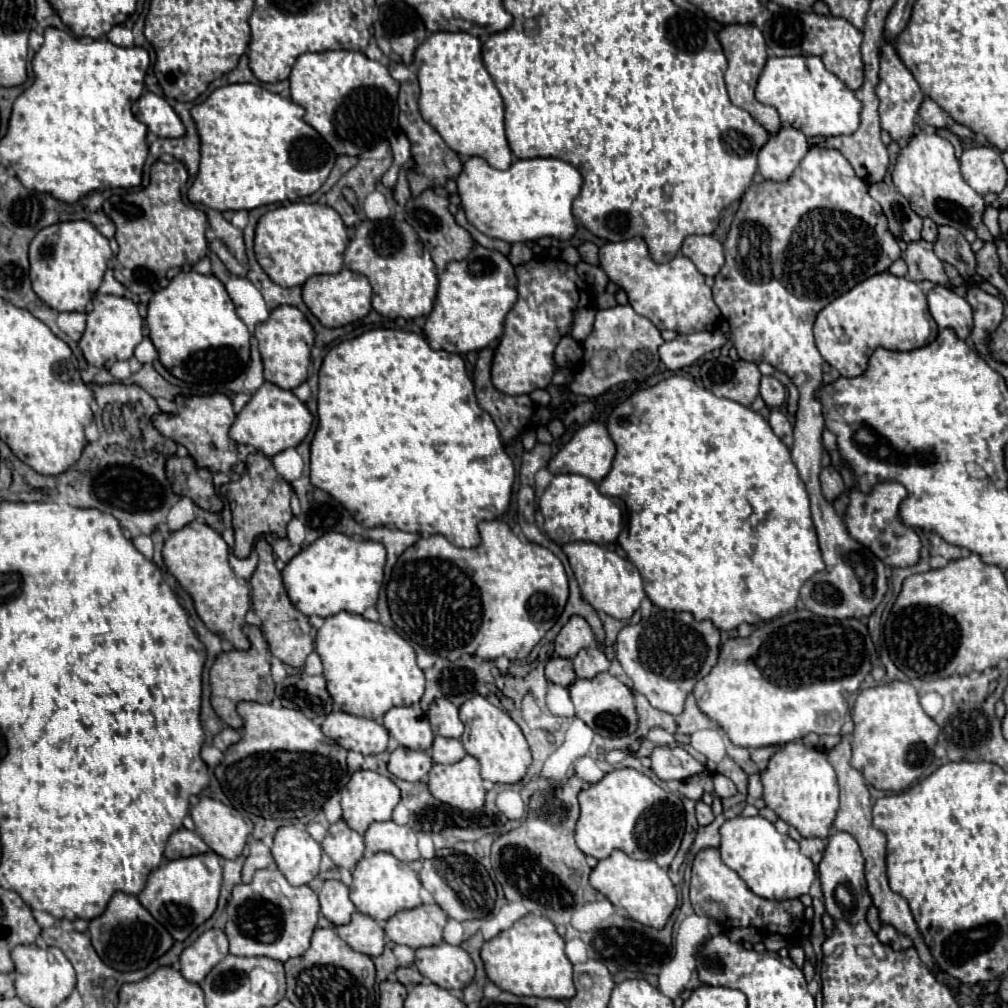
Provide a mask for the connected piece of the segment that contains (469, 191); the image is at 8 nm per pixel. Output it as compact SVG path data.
M470 157L456 183L468 223L488 237L518 243L540 237L572 239L576 233L572 201L578 197L582 181L580 171L560 159L516 159L502 171L490 167L482 157Z

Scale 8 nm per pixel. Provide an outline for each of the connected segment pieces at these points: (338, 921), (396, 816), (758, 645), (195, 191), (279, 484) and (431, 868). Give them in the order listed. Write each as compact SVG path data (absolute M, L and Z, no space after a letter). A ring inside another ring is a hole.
M324 881L320 897L320 909L322 915L332 921L334 925L346 925L352 919L352 913L356 911L354 903L350 901L348 887L342 881Z
M401 791L401 800L392 813L392 820L398 823L398 825L408 825L410 815L412 815L412 813L410 813L410 809L404 805L404 795L402 795ZM398 807L402 807L402 809L398 809Z
M796 609L796 611L790 611L790 613L784 613L768 623L760 623L754 633L746 639L730 639L722 645L720 649L720 659L718 659L718 665L710 671L710 675L706 675L702 681L698 681L698 685L694 687L694 697L700 705L700 709L712 719L716 721L724 731L726 735L730 737L730 741L738 747L766 747L766 745L782 745L782 743L794 743L794 741L800 741L802 737L806 737L808 733L816 733L816 735L838 735L842 725L844 725L844 717L848 713L848 699L852 693L858 691L860 683L866 679L866 675L872 671L874 667L874 661L876 661L876 649L874 649L874 643L870 639L870 633L866 629L866 625L858 619L826 619L826 617L818 617L816 613L808 611L808 609Z
M236 83L216 89L204 103L192 107L192 119L196 121L202 141L202 159L198 177L188 191L188 199L216 211L250 211L270 203L296 201L298 197L318 191L334 167L336 153L324 139L320 139L318 131L304 121L304 113L306 111L292 99L270 93L260 85Z
M250 453L246 459L246 473L234 483L228 483L226 499L232 509L232 527L236 531L236 545L234 545L234 555L236 557L248 557L254 545L254 539L258 535L266 533L278 533L278 537L286 537L286 527L292 521L292 509L290 509L290 499L292 499L292 487L290 483L278 475L274 469L272 461L264 453Z
M442 849L438 855L442 855L442 857L424 861L424 867L420 871L420 881L422 881L424 889L430 891L434 901L456 921L470 921L470 919L486 917L494 909L496 887L488 875L488 871L484 869L484 865L480 865L472 857L462 855L458 851Z

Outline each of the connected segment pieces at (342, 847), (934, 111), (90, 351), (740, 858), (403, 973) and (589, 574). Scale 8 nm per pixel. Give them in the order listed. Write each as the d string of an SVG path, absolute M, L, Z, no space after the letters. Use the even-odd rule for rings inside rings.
M340 821L330 825L328 835L322 841L322 849L338 867L352 871L364 857L364 835L358 835L344 821Z
M924 99L920 105L920 117L932 127L946 127L946 113L932 99Z
M96 295L92 301L92 311L86 313L86 331L80 339L80 349L88 365L94 367L112 367L120 359L130 359L134 355L136 345L144 339L142 337L142 317L146 315L148 303L142 301L138 295L132 295L130 301L126 297L116 295ZM140 309L140 311L138 311ZM142 313L142 317L140 317Z
M740 815L728 819L722 825L720 835L722 835L720 843L722 861L746 881L752 893L772 901L798 899L802 895L808 895L810 887L816 881L814 863L800 853L800 845L792 837L778 833L768 819L760 815L756 817Z
M400 967L400 969L396 971L396 977L398 977L398 981L400 981L402 985L406 985L406 987L414 987L414 985L422 983L422 975L418 973L416 967Z
M586 541L570 542L561 547L568 555L568 561L570 561L570 567L580 585L582 597L596 611L602 611L614 619L630 619L634 615L634 611L640 607L642 599L646 597L646 591L644 591L642 575L628 559L620 557L616 551L612 551L608 547L602 547L596 543L586 543Z

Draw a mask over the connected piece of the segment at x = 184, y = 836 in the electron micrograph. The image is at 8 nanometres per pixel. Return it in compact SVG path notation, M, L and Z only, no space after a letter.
M182 827L170 835L164 855L166 855L166 859L182 859L182 857L208 853L208 851L210 851L210 847L194 831L188 831Z

